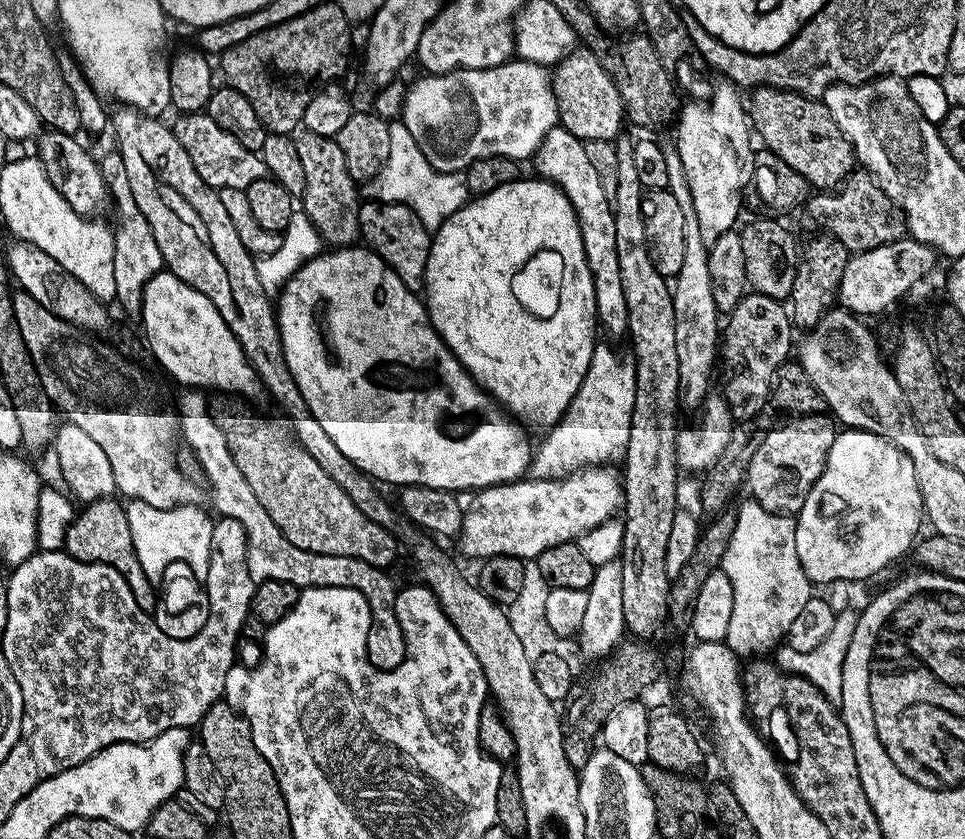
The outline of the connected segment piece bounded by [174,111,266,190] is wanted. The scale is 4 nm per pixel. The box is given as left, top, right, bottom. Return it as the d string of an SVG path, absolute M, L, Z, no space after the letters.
M203 111L184 114L180 121L174 124L174 131L178 142L182 142L182 150L190 154L190 162L194 162L194 170L202 174L202 182L206 182L217 190L221 188L242 188L250 186L250 182L265 179L264 162L257 153L246 150L242 142L230 138L214 118L210 118Z

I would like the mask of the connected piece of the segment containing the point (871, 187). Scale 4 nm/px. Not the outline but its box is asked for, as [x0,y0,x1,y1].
[806,170,906,253]

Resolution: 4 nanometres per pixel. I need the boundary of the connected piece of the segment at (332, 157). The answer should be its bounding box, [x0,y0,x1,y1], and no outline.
[296,134,362,245]

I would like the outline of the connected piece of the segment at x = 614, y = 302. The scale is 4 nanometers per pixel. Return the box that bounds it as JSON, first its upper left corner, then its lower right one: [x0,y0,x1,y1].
[534,127,628,336]

